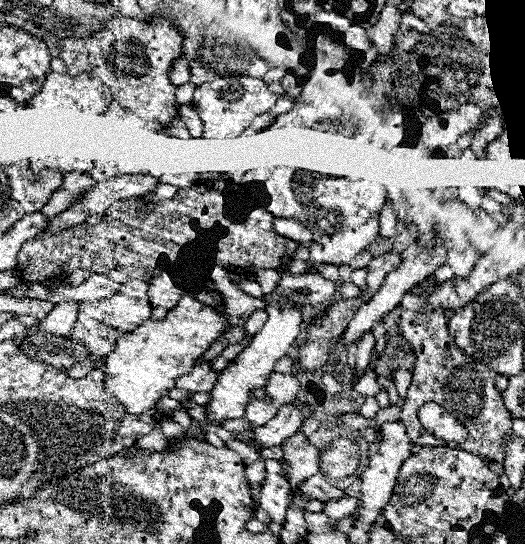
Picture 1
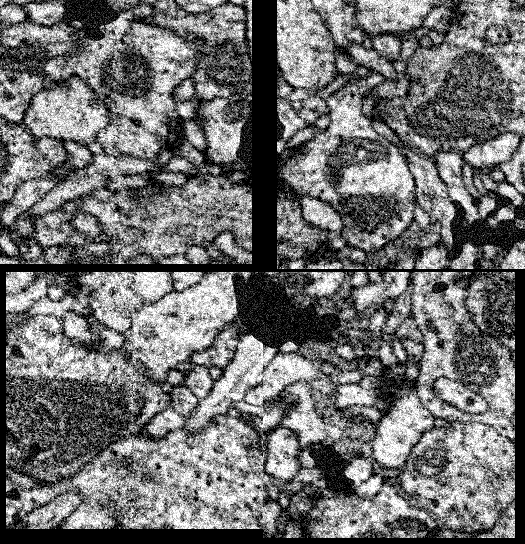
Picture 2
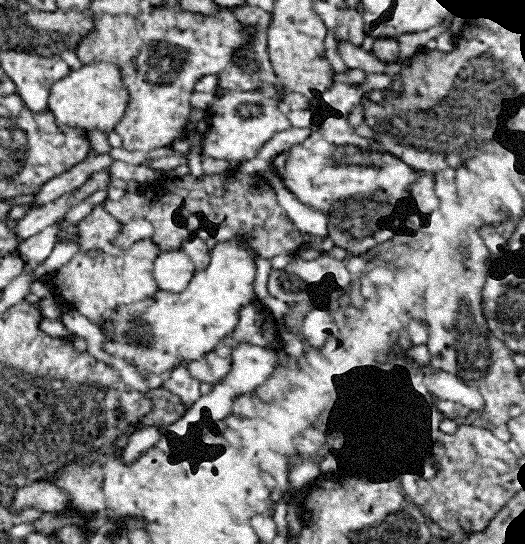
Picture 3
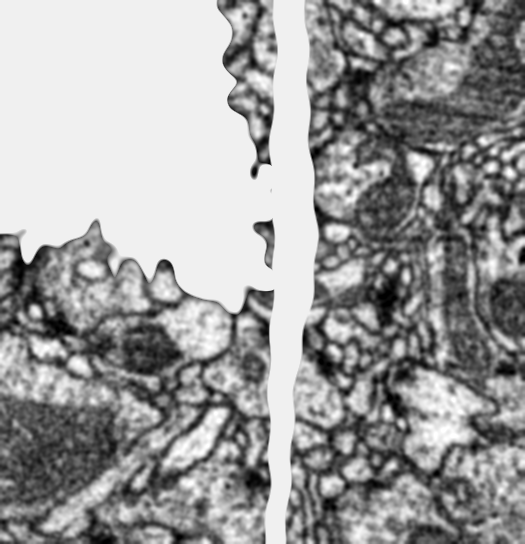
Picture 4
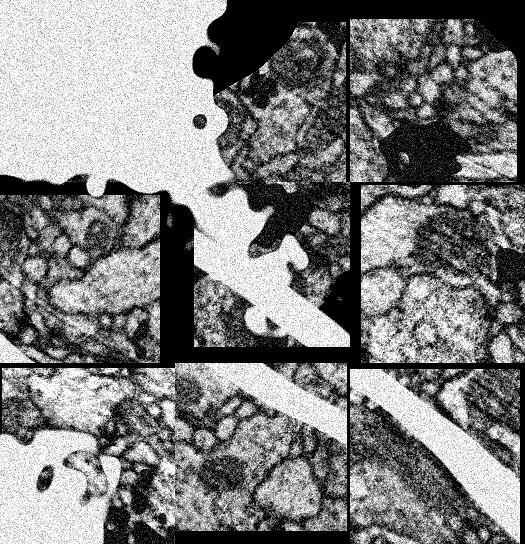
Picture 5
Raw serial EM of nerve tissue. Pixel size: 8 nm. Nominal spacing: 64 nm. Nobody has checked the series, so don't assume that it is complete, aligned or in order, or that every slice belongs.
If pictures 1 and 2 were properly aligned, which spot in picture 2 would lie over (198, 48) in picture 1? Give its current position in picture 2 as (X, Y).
(198, 66)

